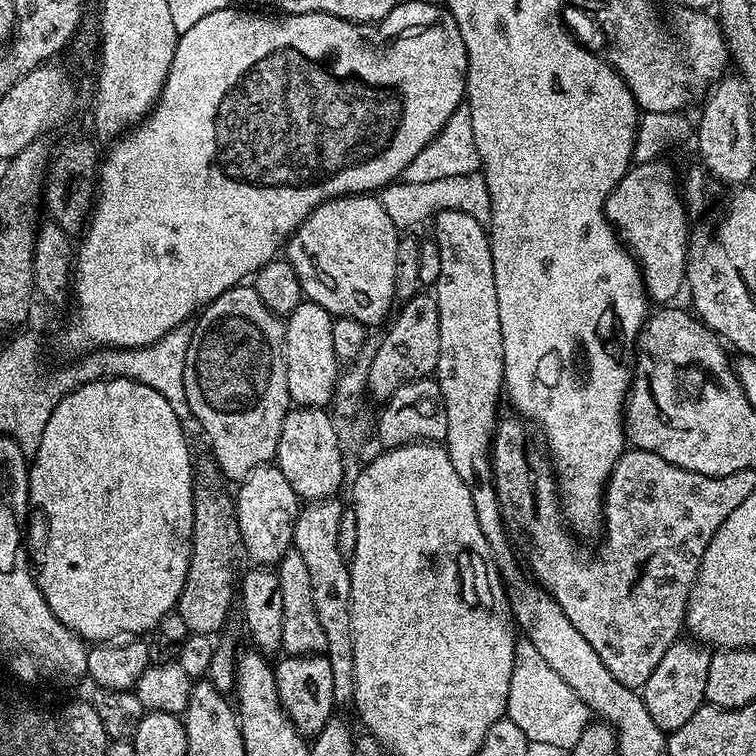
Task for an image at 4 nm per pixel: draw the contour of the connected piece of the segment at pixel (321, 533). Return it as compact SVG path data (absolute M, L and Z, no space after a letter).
M336 498L309 500L301 507L294 522L292 548L302 554L314 586L314 610L318 613L322 631L326 633L326 655L334 677L334 701L337 705L348 706L352 704L354 694L354 634L350 622L352 569L342 550L338 550L338 526L346 511L345 505L340 505L338 501Z

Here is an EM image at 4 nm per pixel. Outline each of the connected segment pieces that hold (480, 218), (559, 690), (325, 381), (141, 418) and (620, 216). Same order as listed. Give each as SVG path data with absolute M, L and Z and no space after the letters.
M479 171L468 176L435 179L434 182L387 184L382 190L382 199L386 214L390 214L390 222L394 222L397 230L412 230L415 224L420 224L423 220L431 221L442 210L462 210L462 214L470 214L470 218L483 225L487 225L492 218L490 190Z
M526 639L516 645L516 665L510 678L506 716L533 745L545 744L548 748L561 750L576 745L582 738L582 730L586 730L590 722L590 713L582 698L578 698L578 694L574 694L574 690L570 690L570 686L546 666L542 654L538 654Z
M301 302L286 316L284 330L284 357L286 358L286 386L290 390L292 404L302 408L324 408L333 403L336 395L336 380L342 371L341 361L336 359L334 350L333 316L322 306L311 302Z
M102 379L95 380L89 384L79 384L70 394L66 394L58 402L58 406L54 406L54 410L50 414L50 422L46 422L46 430L42 430L42 442L38 442L38 450L28 469L28 506L30 511L26 521L26 547L36 578L36 585L38 586L38 590L42 590L42 594L46 598L50 610L54 610L54 614L57 618L59 618L71 632L76 633L76 635L85 642L112 642L117 638L127 637L129 634L151 633L152 629L156 627L157 622L175 609L176 600L182 594L182 586L186 582L186 570L190 566L190 554L192 553L192 523L194 522L194 506L192 505L194 459L192 460L192 452L188 449L188 440L184 437L184 428L185 425L178 418L178 414L174 414L174 410L170 407L170 402L166 402L166 398L162 394L158 394L158 390L150 390L150 386L142 386L142 382L134 382L133 380Z
M664 160L633 165L607 196L604 212L637 259L649 299L658 304L675 301L687 277L690 223L673 170Z

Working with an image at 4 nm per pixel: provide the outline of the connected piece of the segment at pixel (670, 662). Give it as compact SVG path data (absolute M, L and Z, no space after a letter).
M695 638L676 640L666 654L662 654L662 662L654 666L654 674L646 678L642 695L646 702L646 710L650 710L650 718L654 718L654 726L658 726L665 734L678 730L706 703L706 677L710 674L712 652Z

